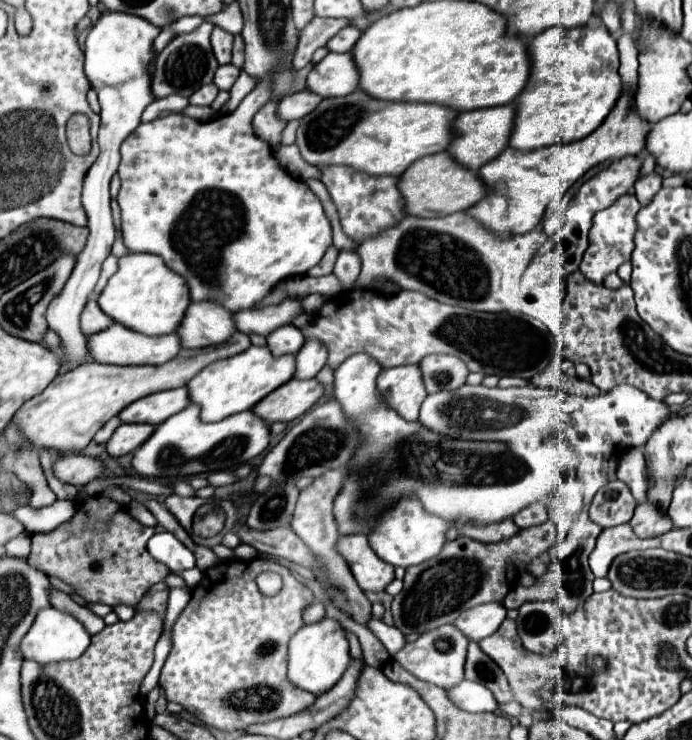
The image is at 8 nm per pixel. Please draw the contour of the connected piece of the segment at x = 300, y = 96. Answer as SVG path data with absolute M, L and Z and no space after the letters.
M299 91L293 95L287 95L285 101L281 99L281 103L277 105L277 117L285 123L293 121L293 119L301 119L307 113L311 113L317 105L321 103L319 97L313 97L313 93L309 91Z

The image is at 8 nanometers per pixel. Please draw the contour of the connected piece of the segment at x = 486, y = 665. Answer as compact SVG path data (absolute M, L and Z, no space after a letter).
M469 643L469 653L465 661L465 677L469 681L477 681L485 685L499 703L507 703L513 699L509 683L505 681L505 675L501 673L499 665L491 661L489 655L485 655L477 643Z

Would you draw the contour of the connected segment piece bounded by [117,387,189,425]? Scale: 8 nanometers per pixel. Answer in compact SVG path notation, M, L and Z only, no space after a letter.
M185 387L179 389L169 389L169 391L159 391L153 395L147 395L143 399L133 401L125 409L119 411L121 423L149 423L149 425L159 425L173 413L185 409L189 401L185 401Z

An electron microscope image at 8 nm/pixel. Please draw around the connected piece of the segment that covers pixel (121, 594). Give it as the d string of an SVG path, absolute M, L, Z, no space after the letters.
M85 497L79 501L73 519L51 533L33 535L29 563L49 577L73 585L89 603L105 603L111 607L127 605L135 609L147 587L163 581L167 567L147 551L147 541L155 529L141 525L128 513L117 513L121 509L122 506L109 497Z

